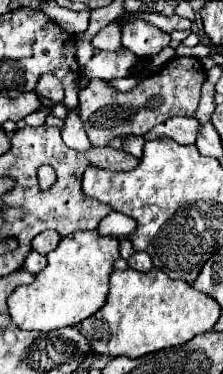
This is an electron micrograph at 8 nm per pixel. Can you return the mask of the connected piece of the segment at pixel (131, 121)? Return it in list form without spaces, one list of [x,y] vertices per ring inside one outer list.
[[[175,57],[161,71],[141,81],[135,89],[121,93],[107,81],[93,79],[79,91],[79,117],[93,147],[105,147],[121,135],[147,135],[155,125],[171,117],[195,117],[205,69],[195,57]]]

